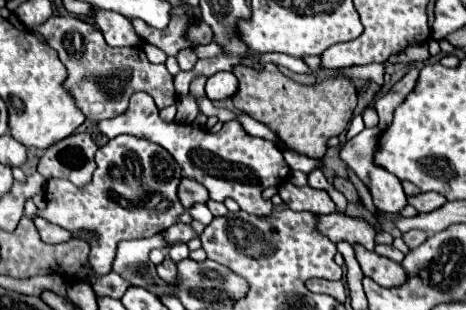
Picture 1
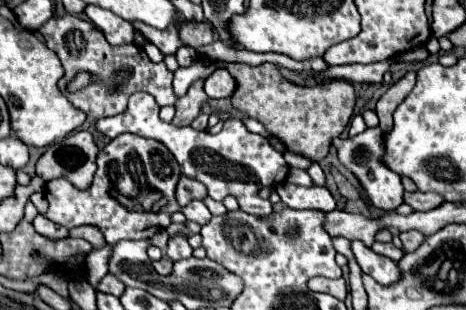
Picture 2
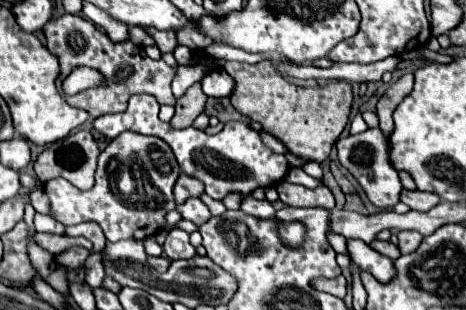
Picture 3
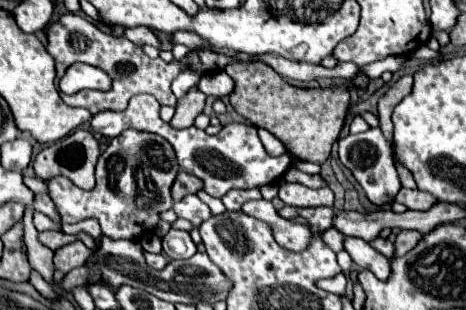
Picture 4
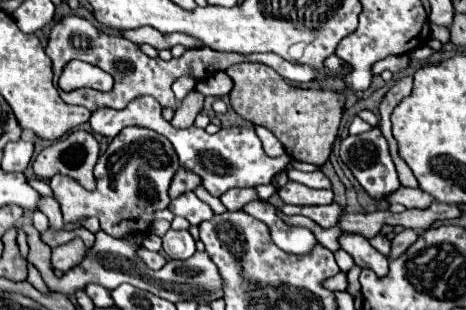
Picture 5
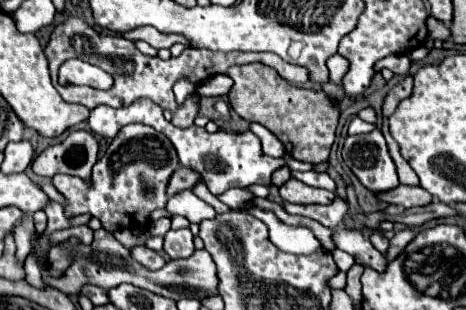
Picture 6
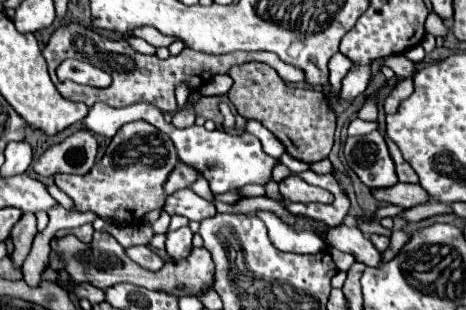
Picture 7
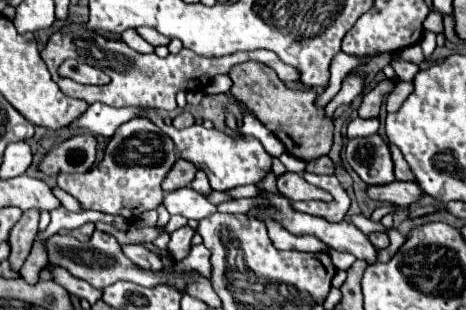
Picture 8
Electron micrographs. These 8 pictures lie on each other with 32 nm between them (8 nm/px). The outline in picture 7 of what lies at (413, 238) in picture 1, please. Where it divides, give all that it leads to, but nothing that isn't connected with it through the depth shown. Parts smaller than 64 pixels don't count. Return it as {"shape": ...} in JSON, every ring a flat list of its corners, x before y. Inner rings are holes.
{"shape":[[394,230,392,232,392,238,390,238,390,246,388,250,382,254,384,256,384,262,386,260,392,260,396,256,396,252,400,252,400,248,410,240,410,234,408,232,402,232,402,230]]}

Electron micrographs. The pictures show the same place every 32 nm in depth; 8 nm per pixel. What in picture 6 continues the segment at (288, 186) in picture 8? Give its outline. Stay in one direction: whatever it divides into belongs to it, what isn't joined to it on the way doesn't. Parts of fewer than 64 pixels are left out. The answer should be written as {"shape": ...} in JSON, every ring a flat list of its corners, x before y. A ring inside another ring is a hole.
{"shape":[[290,178,284,186,280,186,280,196,284,202,292,204,330,204,334,200,334,192,306,186,294,178]]}

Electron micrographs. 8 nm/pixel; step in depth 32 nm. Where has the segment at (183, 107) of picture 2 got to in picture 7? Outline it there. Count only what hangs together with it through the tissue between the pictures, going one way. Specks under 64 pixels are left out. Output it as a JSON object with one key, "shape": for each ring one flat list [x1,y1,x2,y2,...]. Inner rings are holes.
{"shape":[[188,102,186,108,180,108,180,110,174,114,172,124,178,126,178,128,186,128,186,126,192,126,192,124,194,124,194,118,196,118,196,114,194,114,194,106]]}

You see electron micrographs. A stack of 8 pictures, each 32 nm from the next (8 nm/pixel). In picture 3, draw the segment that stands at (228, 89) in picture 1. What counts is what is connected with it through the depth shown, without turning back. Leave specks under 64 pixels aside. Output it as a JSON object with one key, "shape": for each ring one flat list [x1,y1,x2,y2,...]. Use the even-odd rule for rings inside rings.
{"shape":[[214,68,204,80,202,80,202,88,206,96,212,98,224,98,230,96,234,90,234,80,228,76,228,72,224,72,224,68]]}

